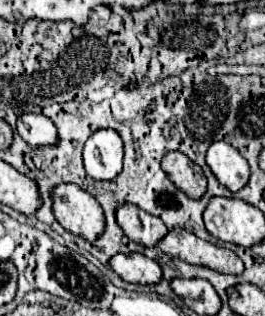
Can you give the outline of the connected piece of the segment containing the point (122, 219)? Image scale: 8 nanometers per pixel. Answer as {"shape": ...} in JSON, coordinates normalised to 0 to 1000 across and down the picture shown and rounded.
{"shape":[[[487,639],[457,646],[434,677],[442,677],[442,709],[472,734],[472,747],[517,772],[585,778],[630,741],[630,722],[600,690],[555,677],[509,646]]]}

